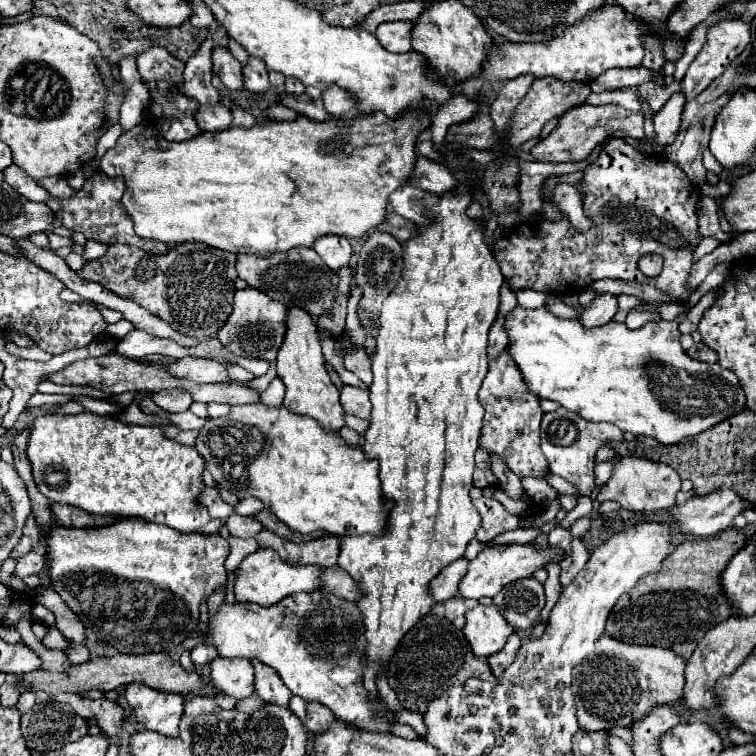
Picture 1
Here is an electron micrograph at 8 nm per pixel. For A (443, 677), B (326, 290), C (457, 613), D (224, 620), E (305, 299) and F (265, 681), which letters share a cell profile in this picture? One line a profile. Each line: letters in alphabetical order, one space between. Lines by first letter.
A
B E
C
D
F

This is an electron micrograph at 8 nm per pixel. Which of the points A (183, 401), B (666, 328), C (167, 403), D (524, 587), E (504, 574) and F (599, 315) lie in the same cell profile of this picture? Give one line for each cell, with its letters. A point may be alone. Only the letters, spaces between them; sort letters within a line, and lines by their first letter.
A C
B
D
E
F

